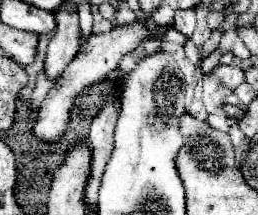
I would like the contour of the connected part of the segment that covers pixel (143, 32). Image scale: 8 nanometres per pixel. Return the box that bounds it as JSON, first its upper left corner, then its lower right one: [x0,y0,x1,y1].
[35,21,171,141]

